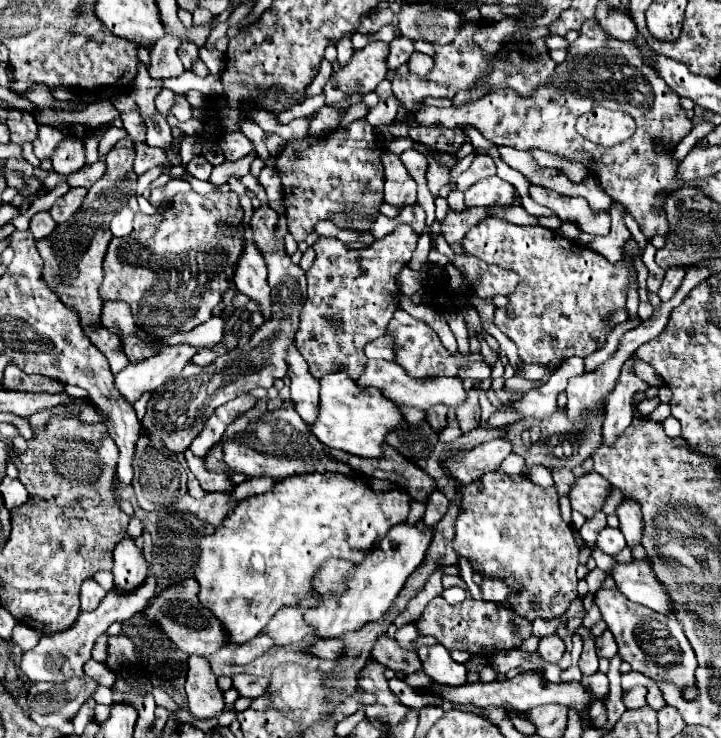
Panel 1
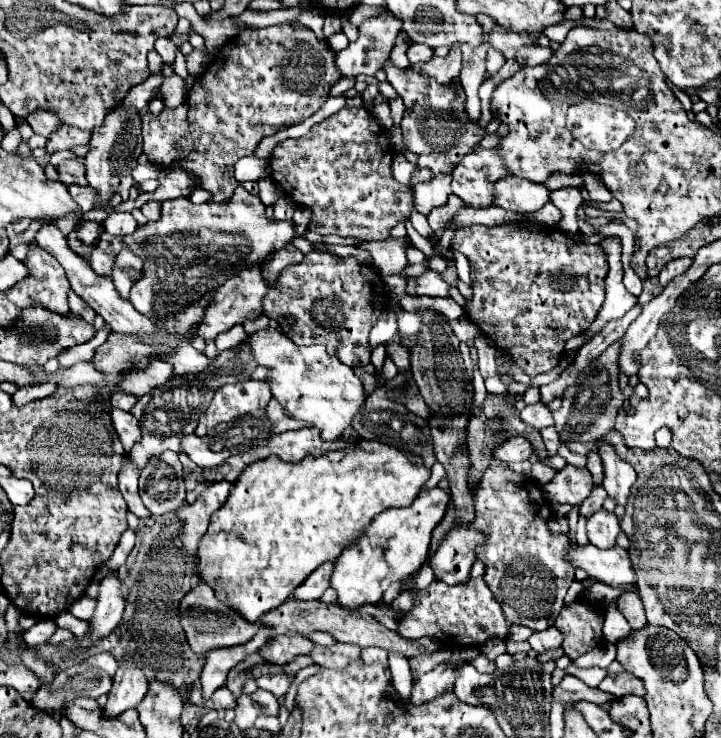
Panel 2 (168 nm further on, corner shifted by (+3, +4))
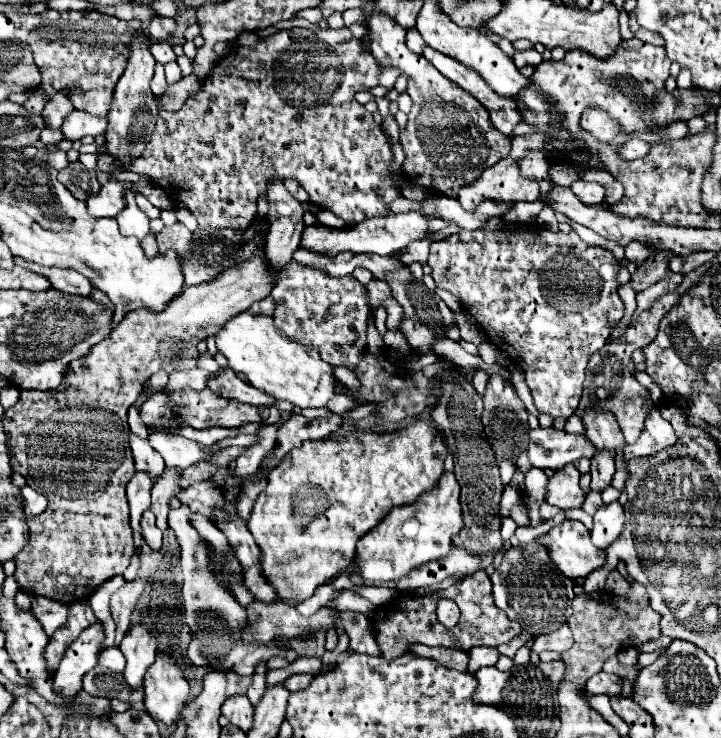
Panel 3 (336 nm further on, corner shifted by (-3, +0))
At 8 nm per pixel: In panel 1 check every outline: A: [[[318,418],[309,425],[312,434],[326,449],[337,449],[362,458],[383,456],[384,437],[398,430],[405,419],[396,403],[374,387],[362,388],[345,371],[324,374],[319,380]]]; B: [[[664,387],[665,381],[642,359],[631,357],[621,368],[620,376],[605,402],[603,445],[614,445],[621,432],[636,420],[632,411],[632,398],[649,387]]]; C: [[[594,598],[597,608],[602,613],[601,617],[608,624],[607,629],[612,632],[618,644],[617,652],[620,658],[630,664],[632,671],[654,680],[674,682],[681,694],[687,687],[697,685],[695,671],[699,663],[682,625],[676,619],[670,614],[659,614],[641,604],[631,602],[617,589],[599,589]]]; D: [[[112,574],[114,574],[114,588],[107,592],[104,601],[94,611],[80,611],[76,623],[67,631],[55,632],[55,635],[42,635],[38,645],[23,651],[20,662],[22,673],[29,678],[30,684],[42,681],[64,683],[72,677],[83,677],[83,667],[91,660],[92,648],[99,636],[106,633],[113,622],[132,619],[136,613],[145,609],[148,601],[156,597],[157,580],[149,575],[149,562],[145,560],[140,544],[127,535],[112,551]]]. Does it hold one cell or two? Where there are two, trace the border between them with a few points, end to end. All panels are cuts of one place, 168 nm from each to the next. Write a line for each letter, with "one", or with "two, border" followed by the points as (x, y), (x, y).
A: one
B: two, border (636, 358), (634, 361), (634, 371), (649, 386)
C: one
D: two, border (148, 574), (143, 582), (131, 591), (121, 592), (113, 589)

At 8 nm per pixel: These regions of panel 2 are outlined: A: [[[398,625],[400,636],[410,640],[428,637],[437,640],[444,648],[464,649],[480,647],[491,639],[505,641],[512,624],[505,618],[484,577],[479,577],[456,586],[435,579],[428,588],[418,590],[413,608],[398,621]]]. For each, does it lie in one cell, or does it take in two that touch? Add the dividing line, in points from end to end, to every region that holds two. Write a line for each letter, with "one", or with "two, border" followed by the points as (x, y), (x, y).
A: one

